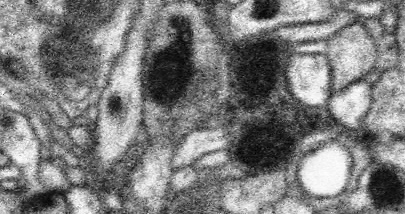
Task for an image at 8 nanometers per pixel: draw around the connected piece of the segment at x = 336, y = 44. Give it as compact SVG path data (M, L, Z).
M362 20L342 28L327 43L324 54L332 69L333 91L340 91L374 71L379 51Z

